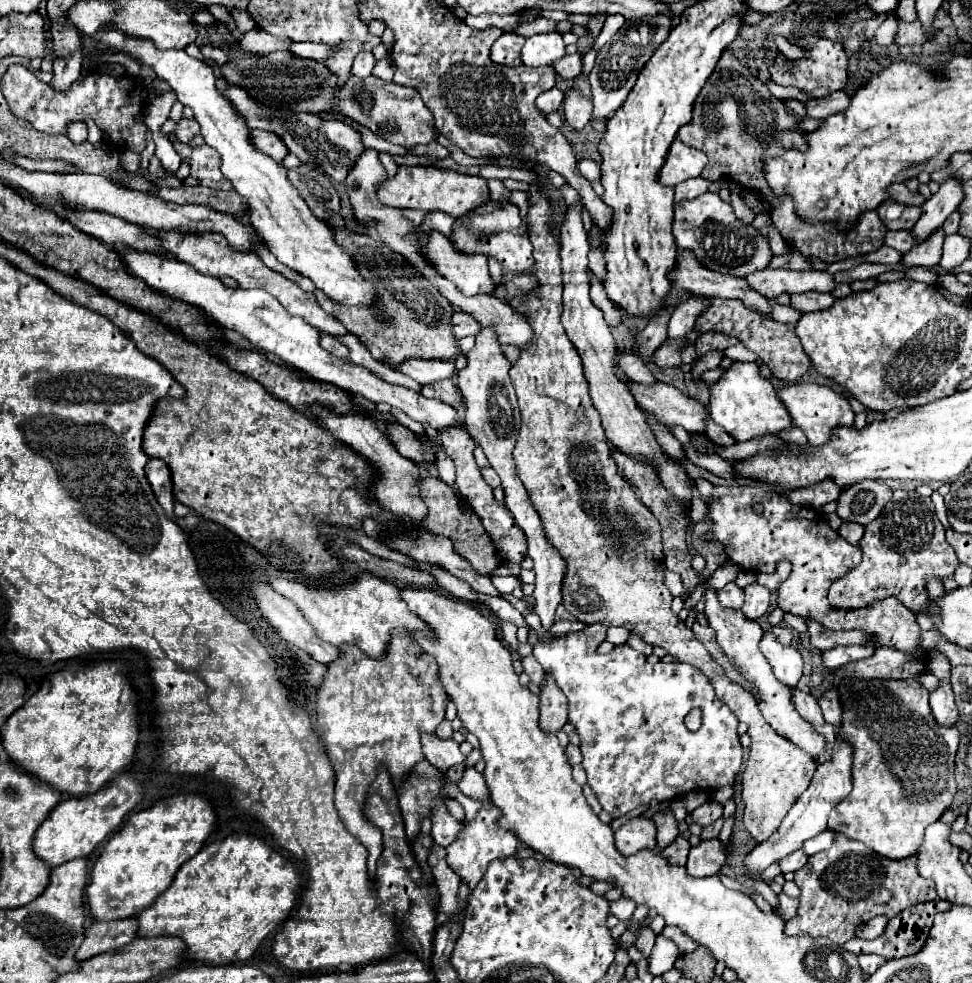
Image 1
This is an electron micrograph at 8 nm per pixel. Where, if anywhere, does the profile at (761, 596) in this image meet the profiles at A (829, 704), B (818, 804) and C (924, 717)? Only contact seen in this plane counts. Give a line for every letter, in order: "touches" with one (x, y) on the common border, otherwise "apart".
A: apart
B: apart
C: apart

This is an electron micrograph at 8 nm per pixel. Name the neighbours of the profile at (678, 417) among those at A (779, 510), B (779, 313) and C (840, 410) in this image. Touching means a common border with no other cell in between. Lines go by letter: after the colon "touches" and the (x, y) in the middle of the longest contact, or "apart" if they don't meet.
A: apart
B: apart
C: apart

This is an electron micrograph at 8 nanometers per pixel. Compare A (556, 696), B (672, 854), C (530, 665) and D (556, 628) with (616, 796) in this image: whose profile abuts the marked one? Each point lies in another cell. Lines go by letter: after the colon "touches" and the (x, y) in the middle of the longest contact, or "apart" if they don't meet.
A: touches (562, 692)
B: apart
C: touches (538, 663)
D: touches (567, 633)

